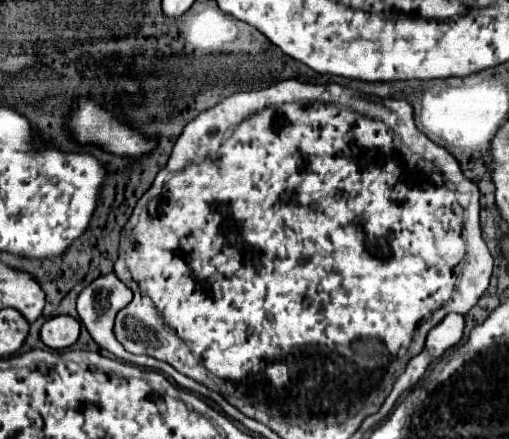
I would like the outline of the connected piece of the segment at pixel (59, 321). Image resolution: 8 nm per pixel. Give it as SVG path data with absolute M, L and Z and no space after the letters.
M70 316L50 318L48 322L44 322L40 330L40 340L54 350L62 350L76 344L78 336L80 336L80 324Z

